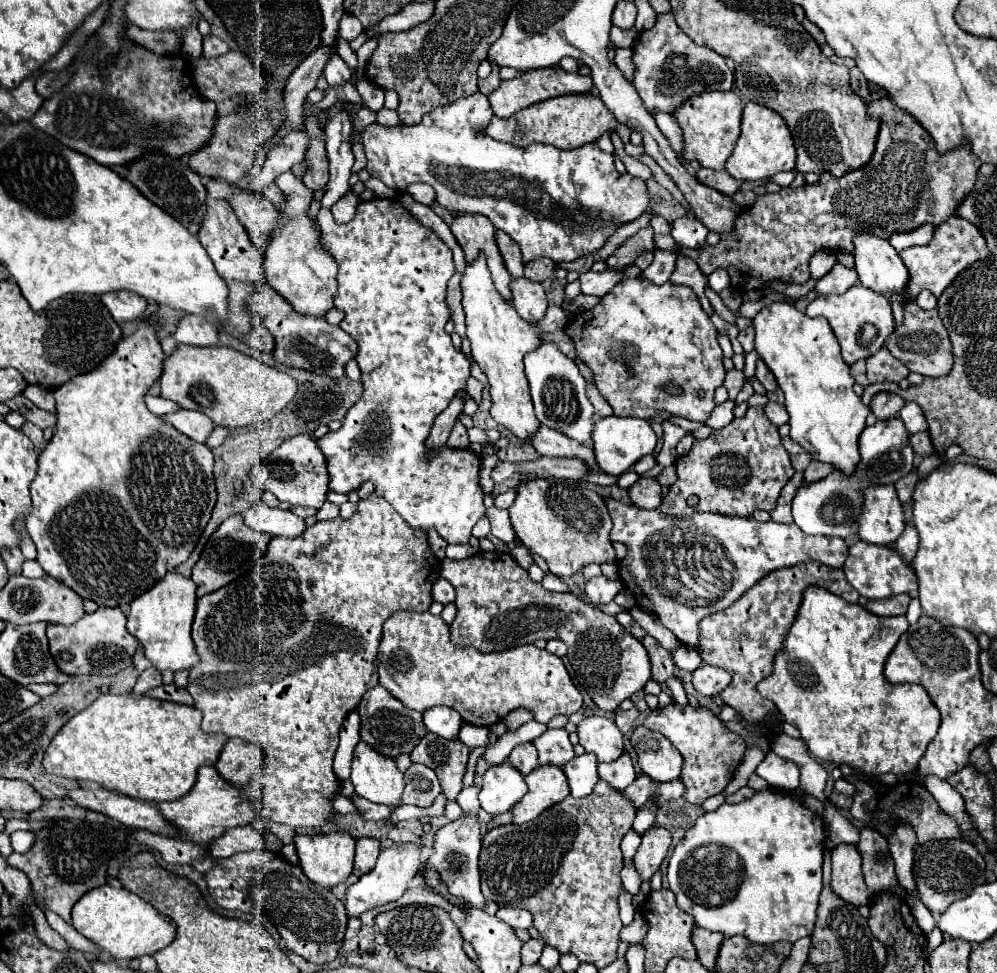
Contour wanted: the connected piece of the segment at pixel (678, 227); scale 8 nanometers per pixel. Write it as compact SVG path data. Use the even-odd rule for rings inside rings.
M680 217L672 223L672 237L678 245L686 245L698 249L706 243L708 229L696 217Z

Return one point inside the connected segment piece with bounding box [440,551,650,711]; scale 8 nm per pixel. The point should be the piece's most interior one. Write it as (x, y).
(499, 607)

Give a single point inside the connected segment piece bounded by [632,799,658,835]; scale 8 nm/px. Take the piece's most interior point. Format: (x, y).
(644, 820)

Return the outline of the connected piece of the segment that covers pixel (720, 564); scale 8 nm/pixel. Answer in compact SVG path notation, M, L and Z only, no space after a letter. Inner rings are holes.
M608 499L606 501L610 517L612 517L612 531L610 539L622 541L628 547L628 555L620 561L620 579L624 581L626 589L630 589L638 601L638 605L646 611L656 613L656 617L662 621L664 627L668 627L684 645L698 647L700 633L698 633L698 621L710 613L722 611L730 607L738 597L742 597L752 585L756 585L762 577L766 577L772 571L792 567L800 561L820 561L828 567L842 567L848 557L848 545L840 541L838 537L812 537L806 535L802 529L796 529L796 525L784 525L784 523L758 523L752 517L728 517L728 515L716 515L716 513L694 513L688 519L676 519L668 517L664 513L656 511L644 511L636 505L624 505L620 501Z

